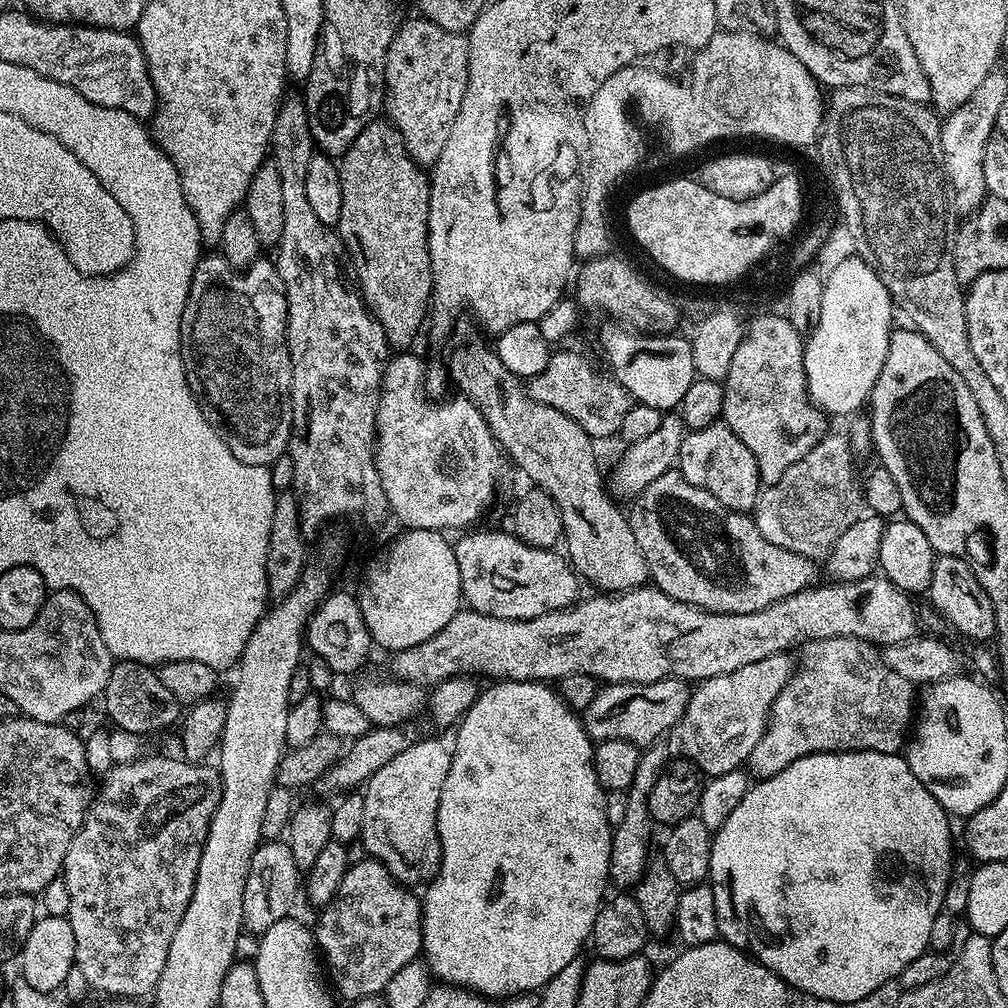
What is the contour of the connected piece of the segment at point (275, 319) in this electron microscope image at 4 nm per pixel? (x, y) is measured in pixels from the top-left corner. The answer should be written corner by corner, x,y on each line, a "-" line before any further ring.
219,254
201,255
192,275
190,294
186,298
186,306
182,310
180,323
180,353
184,359
184,373
188,379
190,390
196,396
201,408
209,420
222,433
230,446
234,458
238,458
246,466
270,466
282,454
287,453
288,442
292,439
292,363
288,353
288,303
284,293
284,283
278,274
275,263
271,259
257,258
249,268
237,270
232,263

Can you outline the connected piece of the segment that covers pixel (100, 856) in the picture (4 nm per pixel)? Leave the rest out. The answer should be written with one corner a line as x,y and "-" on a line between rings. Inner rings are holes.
144,756
141,760
132,760
129,764
117,763
103,777
104,785
99,785
95,793
95,802
88,805
84,820
76,837
70,842
70,850
66,850
62,879
66,882
66,890
70,890
70,910
67,919
74,930
75,964
83,971
89,989
105,992
108,998
141,998
155,993
156,983
162,974
162,966
166,966
166,954
170,950
170,938
174,938
174,930
178,930
178,922
182,922
182,914
186,914
186,906
194,894
194,882
198,874
198,862
202,858
204,843
208,837
208,827
212,821
214,810
220,801
220,773
215,767
207,768
204,762
189,762
183,758
171,760
168,756

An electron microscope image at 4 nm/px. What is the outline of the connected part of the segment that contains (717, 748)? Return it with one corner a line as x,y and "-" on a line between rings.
776,652
730,674
701,680
691,689
684,717
678,725
680,748
705,777
740,768
747,761
764,733
772,704
793,674
794,660
790,657

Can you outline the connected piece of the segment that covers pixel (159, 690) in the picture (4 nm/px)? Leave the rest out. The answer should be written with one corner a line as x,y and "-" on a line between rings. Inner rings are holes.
121,660
113,663
110,678
102,693
104,708
108,716
124,732
133,732
136,736
144,736
147,732
158,732
168,727
182,716
182,705
179,700
162,686
156,668
147,664
139,664
133,660

